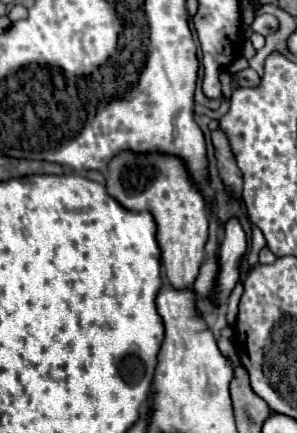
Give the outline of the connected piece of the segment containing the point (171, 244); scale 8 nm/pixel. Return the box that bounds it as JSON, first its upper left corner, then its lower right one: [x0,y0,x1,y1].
[107,151,209,289]

